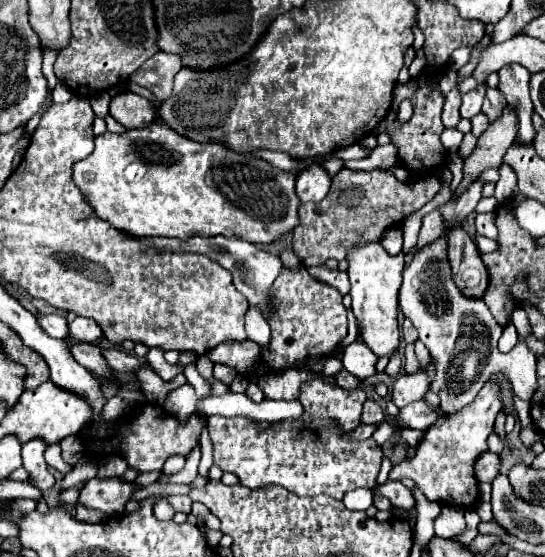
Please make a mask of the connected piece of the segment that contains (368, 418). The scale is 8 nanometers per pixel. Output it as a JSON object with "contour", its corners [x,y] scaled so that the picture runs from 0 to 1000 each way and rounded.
{"contour":[[[672,716],[668,724],[668,734],[664,734],[664,759],[701,759],[708,749],[705,749],[705,738],[694,720],[686,716]]]}

